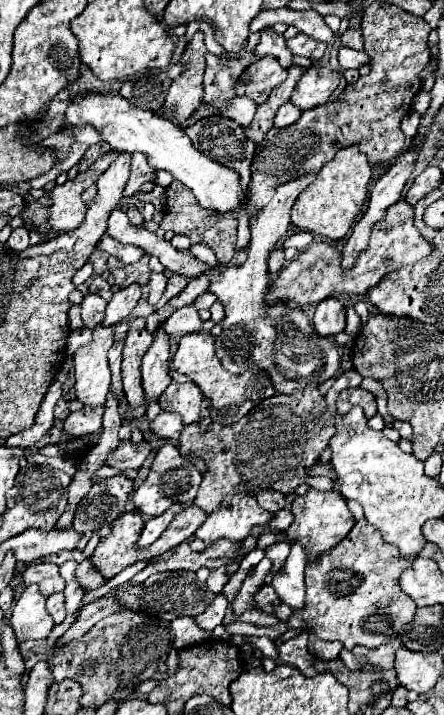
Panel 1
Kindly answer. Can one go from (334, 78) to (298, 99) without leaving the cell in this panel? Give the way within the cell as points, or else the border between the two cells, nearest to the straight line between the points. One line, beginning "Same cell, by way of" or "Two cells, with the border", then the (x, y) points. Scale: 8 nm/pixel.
Same cell, by way of (314, 88)

